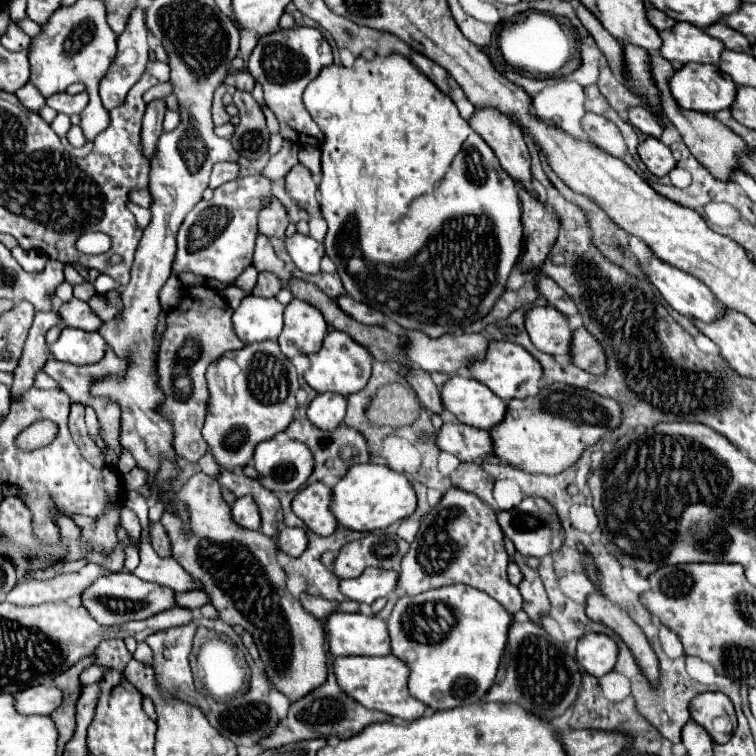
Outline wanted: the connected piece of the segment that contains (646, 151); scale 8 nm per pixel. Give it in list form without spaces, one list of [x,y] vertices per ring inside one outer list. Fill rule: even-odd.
[[[648,136],[644,142],[640,142],[638,154],[654,176],[666,176],[676,166],[676,160],[674,160],[670,148],[664,146],[658,138]]]

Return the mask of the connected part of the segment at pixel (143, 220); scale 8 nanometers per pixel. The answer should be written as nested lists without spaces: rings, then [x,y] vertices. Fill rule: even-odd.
[[[130,202],[128,208],[130,208],[130,212],[136,216],[140,228],[146,228],[146,226],[150,224],[150,210],[146,210],[146,208],[142,208],[142,206],[136,206],[134,202]]]

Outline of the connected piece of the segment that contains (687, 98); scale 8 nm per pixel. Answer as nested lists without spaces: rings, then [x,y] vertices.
[[[684,64],[668,80],[672,98],[680,108],[702,114],[730,108],[736,86],[728,76],[718,72],[712,64]]]

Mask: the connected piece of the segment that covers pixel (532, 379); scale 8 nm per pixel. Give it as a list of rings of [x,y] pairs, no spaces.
[[[494,340],[494,344],[490,344],[490,348],[488,348],[484,362],[470,364],[470,372],[472,372],[474,380],[480,380],[482,384],[486,384],[496,396],[500,396],[506,402],[512,398],[524,400],[526,396],[538,394],[540,380],[542,380],[542,366],[538,364],[538,360],[514,342],[496,342]]]

